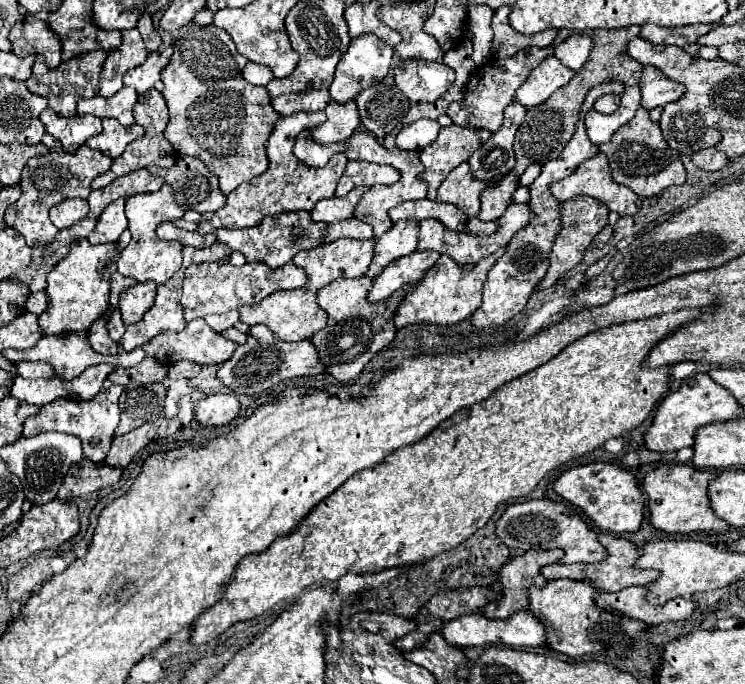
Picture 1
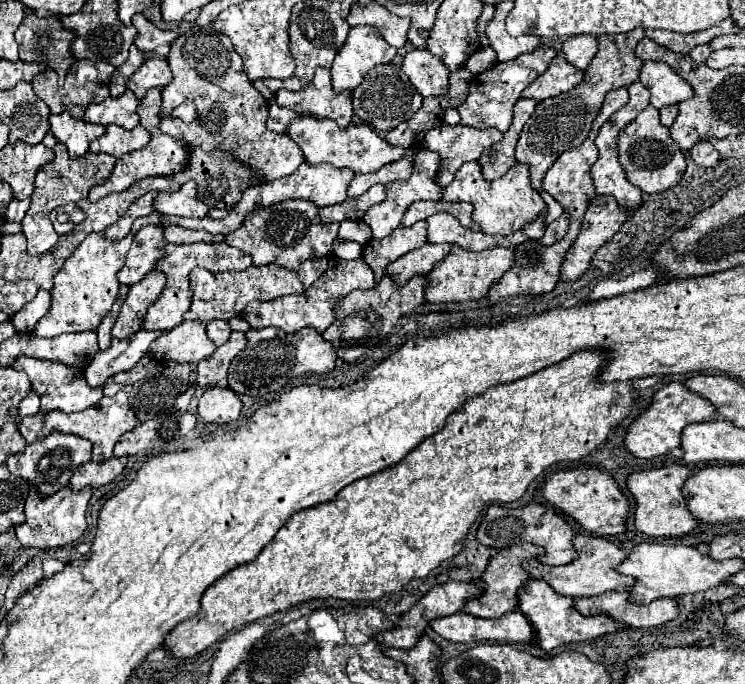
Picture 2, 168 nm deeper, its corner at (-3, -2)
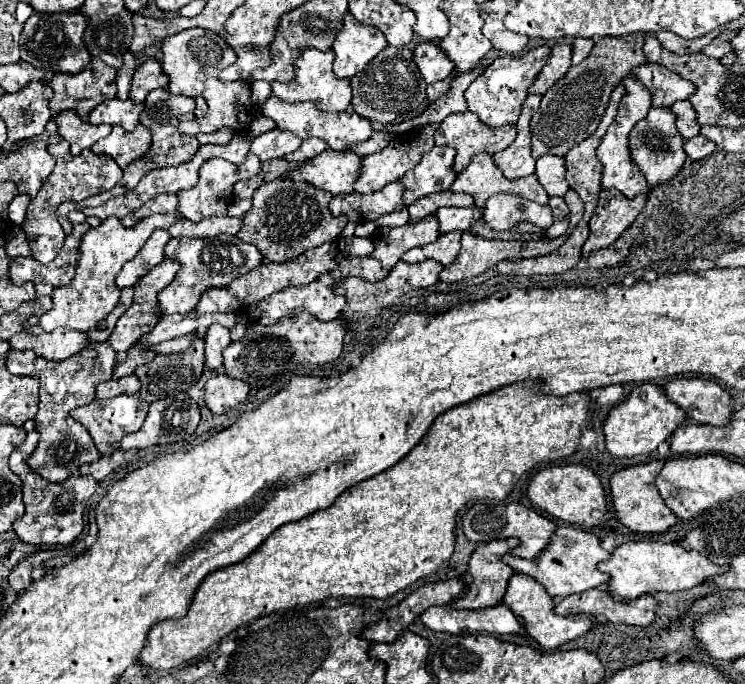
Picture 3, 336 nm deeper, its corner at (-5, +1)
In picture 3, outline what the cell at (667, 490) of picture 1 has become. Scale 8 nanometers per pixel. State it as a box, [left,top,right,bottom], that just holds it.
[609,459,677,533]

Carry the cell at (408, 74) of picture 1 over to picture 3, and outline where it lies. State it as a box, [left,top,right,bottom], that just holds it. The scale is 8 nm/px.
[415,41,453,83]

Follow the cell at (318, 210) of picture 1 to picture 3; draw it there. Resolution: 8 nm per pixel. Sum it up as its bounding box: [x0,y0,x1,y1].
[329,181,405,223]

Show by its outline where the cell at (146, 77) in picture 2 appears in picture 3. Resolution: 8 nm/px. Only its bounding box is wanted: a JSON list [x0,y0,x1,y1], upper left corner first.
[129,59,169,103]

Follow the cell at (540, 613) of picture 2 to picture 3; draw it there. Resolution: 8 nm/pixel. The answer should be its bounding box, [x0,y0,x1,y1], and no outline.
[503,573,593,651]

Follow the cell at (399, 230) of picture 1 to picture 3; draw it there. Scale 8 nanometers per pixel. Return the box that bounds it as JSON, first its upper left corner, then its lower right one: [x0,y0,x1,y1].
[371,215,439,269]

